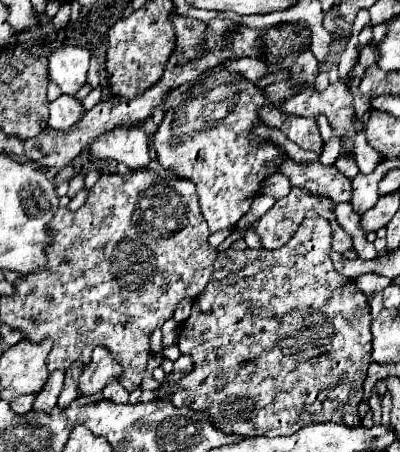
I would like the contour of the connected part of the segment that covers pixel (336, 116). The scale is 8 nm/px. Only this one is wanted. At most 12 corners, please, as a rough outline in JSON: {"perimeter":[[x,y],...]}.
{"perimeter":[[348,81],[318,93],[306,83],[292,85],[280,109],[296,117],[326,115],[354,155],[358,119]]}

